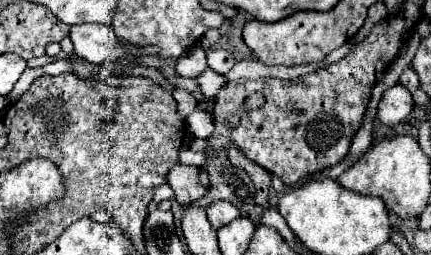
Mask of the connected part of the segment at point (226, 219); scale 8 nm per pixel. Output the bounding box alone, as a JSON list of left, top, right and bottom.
[206,201,240,229]

